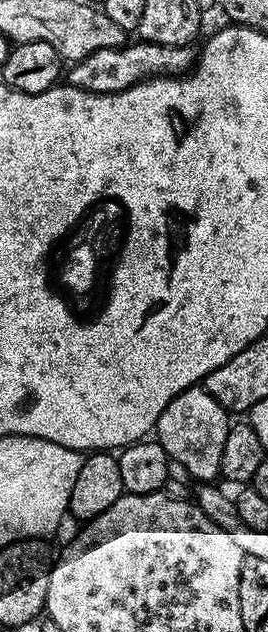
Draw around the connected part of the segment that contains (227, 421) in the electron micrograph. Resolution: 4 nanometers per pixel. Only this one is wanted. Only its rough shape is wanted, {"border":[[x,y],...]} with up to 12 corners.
{"border":[[202,387],[176,394],[156,439],[195,481],[222,474],[231,413]]}

